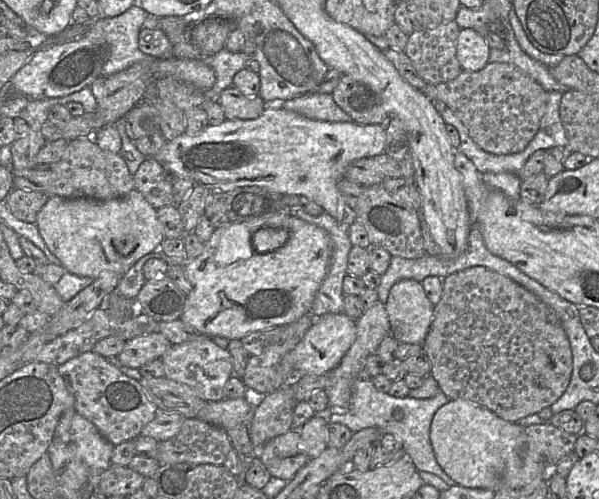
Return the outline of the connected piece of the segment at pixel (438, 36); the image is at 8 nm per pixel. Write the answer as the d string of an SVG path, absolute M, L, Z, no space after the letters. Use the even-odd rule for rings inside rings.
M455 21L409 36L405 53L419 76L427 84L440 84L455 79L462 68L457 59L460 27Z

